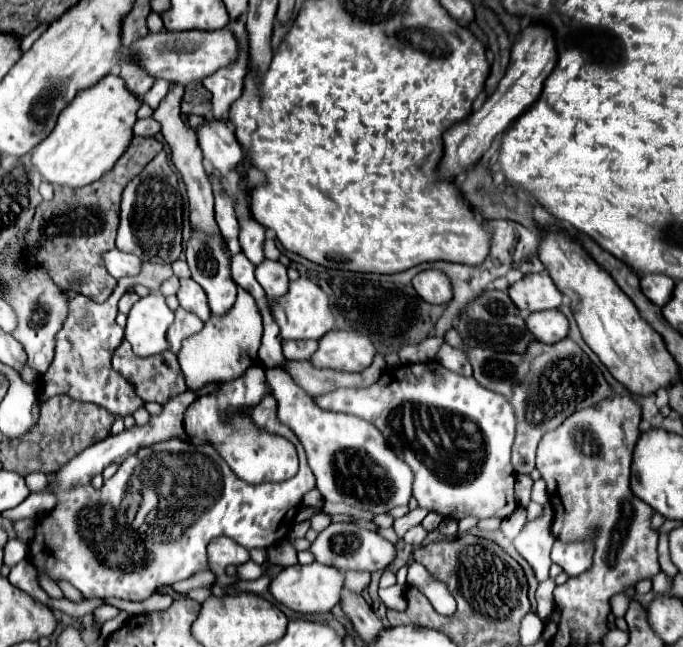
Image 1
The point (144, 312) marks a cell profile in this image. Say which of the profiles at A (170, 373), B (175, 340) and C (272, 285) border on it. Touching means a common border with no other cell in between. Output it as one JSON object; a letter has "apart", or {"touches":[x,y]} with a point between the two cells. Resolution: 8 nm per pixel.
{"A":{"touches":[140,355]},"B":{"touches":[167,330]},"C":"apart"}

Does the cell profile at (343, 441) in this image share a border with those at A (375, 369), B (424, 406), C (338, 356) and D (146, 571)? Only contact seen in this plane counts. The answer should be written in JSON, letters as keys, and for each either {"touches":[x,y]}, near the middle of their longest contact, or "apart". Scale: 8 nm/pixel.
{"A":{"touches":[295,382]},"B":{"touches":[380,434]},"C":"apart","D":{"touches":[296,438]}}

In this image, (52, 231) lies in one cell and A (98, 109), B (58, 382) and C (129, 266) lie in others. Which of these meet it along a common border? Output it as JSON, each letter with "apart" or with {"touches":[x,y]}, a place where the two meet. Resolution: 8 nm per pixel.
{"A":{"touches":[101,176]},"B":{"touches":[95,300]},"C":{"touches":[104,265]}}

